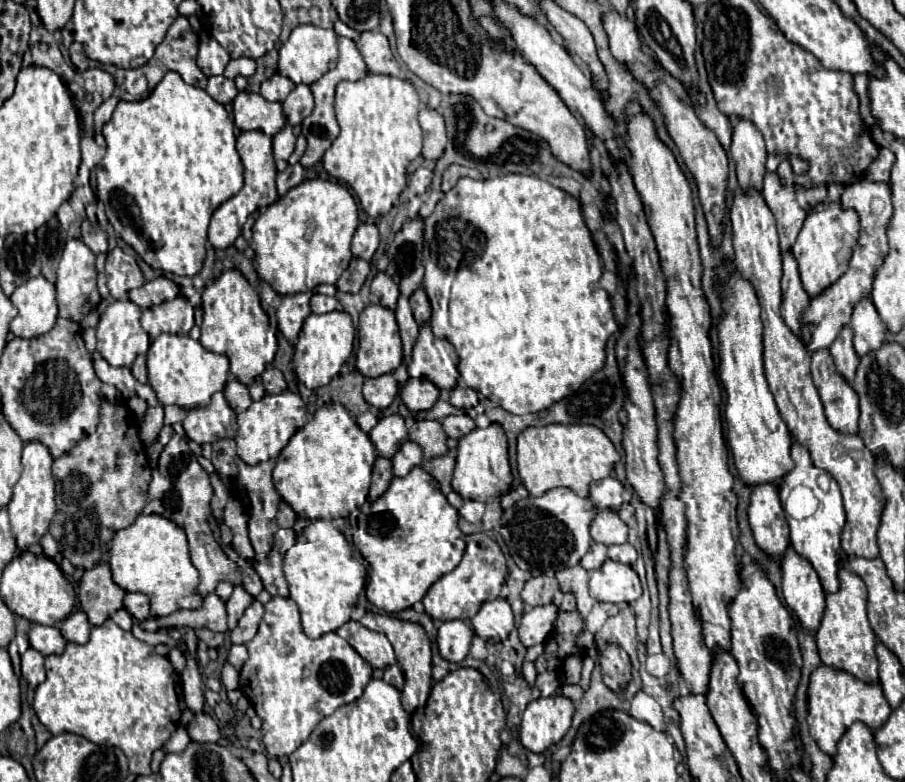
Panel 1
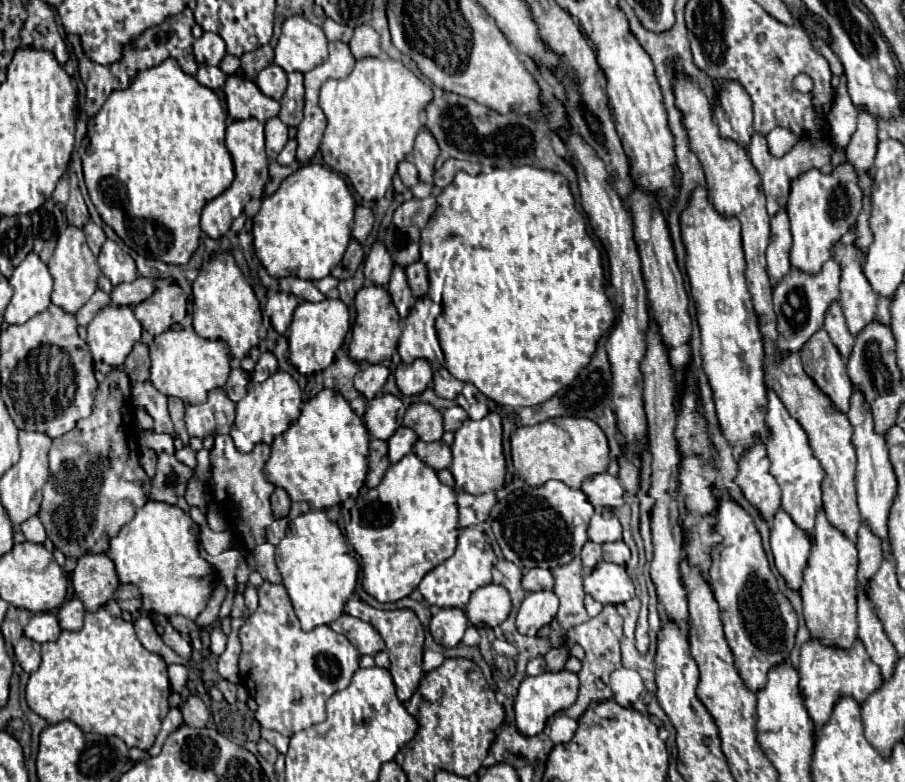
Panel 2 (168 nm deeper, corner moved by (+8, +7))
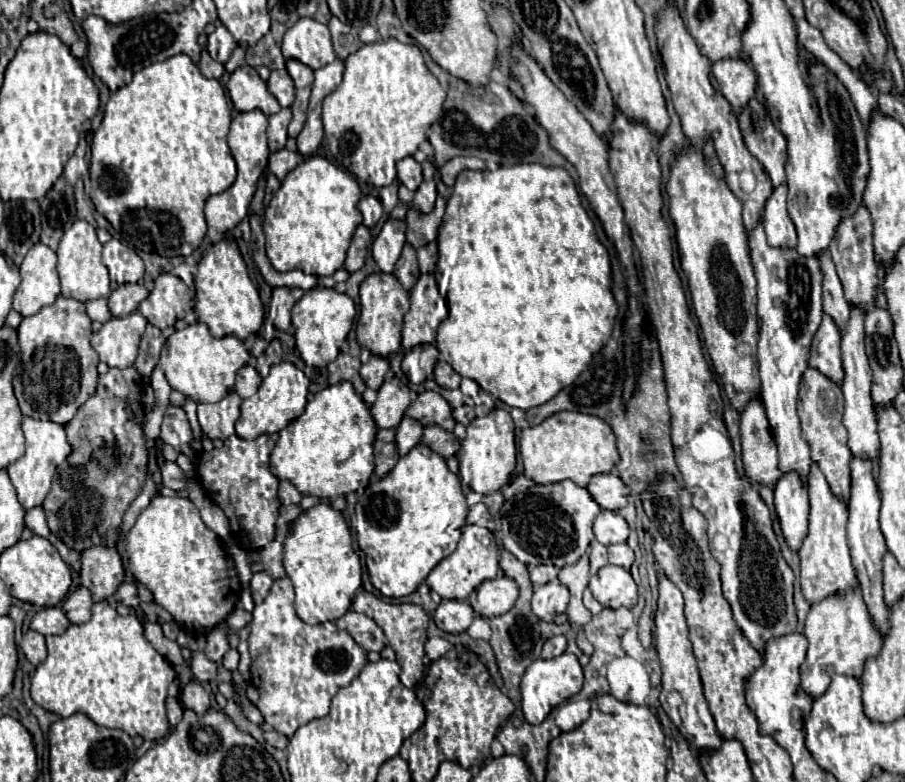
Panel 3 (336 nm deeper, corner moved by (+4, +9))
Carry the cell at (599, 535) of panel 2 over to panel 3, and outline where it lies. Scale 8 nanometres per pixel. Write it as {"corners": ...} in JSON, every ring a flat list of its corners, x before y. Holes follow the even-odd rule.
{"corners":[[602,511,594,521,594,537,602,545,624,543,628,535,630,531,628,531,626,519,616,511]]}

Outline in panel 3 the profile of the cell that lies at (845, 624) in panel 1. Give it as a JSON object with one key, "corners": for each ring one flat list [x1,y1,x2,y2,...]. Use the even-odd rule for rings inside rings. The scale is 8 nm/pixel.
{"corners":[[812,463,808,473,808,491,810,491,810,515,808,515,808,535,802,541,798,551,800,569,802,569,802,593,808,603,818,603,834,593,846,593,856,581,856,571,850,561,850,549,846,539,846,521,848,507,846,503,830,491,830,485,816,463]]}

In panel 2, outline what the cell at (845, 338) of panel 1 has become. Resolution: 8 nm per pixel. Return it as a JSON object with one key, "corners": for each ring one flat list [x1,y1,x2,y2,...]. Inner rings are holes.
{"corners":[[832,303,830,309,826,311,824,329,828,331,832,343,834,343,836,349,840,351,842,359,848,359,848,355,850,355,850,351,852,351,852,347,854,347,854,337,850,335,848,327,846,327,846,321,844,321,844,315,842,315,838,303]]}

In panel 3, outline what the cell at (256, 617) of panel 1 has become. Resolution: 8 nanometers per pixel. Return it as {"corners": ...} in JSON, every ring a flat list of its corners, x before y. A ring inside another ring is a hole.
{"corners":[[260,571,260,573,254,573,252,575,252,581,250,581,250,589,252,589,252,599,254,603,262,603,264,597,268,595,272,587,272,577,266,573,266,571]]}

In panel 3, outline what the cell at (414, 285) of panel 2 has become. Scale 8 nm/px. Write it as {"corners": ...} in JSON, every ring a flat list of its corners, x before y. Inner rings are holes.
{"corners":[[436,241,428,243,424,249,418,249,418,265,422,273,432,273,438,261,438,247]]}

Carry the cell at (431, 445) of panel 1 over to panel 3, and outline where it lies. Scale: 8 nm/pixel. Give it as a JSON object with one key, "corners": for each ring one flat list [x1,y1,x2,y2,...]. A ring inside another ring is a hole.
{"corners":[[436,391,420,393,416,401,408,407,406,415,420,421,422,425,440,425,446,431,452,431,456,425,448,401]]}

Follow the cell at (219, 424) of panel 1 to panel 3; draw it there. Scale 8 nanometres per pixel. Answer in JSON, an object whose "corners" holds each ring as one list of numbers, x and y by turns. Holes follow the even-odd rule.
{"corners":[[230,391,218,403,198,405,198,421,202,431,210,439,226,441,230,435,234,435,234,423,240,417,240,405,242,397,236,391]]}

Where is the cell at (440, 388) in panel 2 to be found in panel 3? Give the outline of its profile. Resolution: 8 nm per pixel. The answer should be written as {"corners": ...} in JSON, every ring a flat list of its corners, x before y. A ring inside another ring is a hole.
{"corners":[[440,359,438,363,436,363,436,367,434,367,434,379,436,379,436,383,440,385,440,387,446,387,446,389,456,389,458,385,460,385,460,375,444,361,444,359]]}

